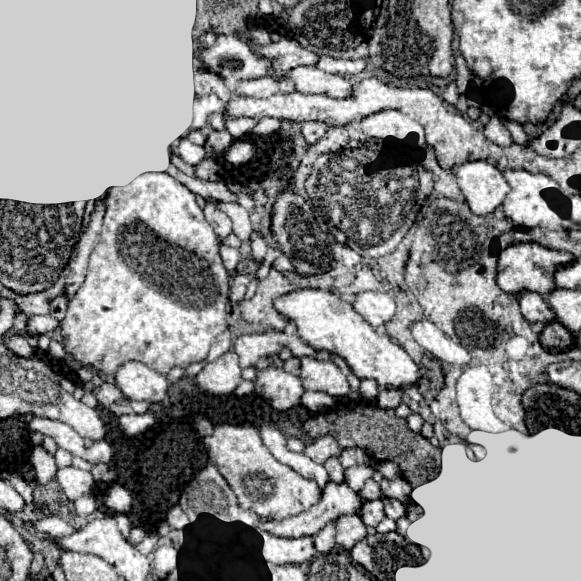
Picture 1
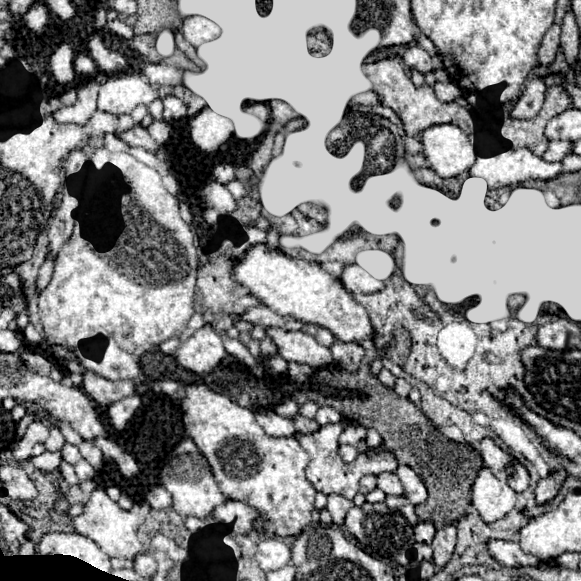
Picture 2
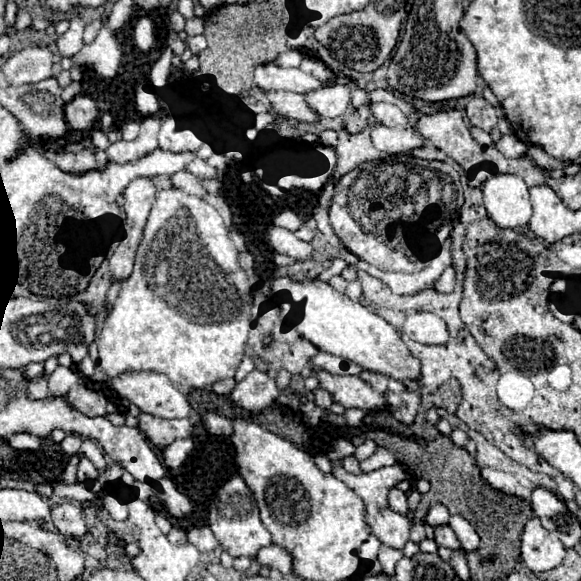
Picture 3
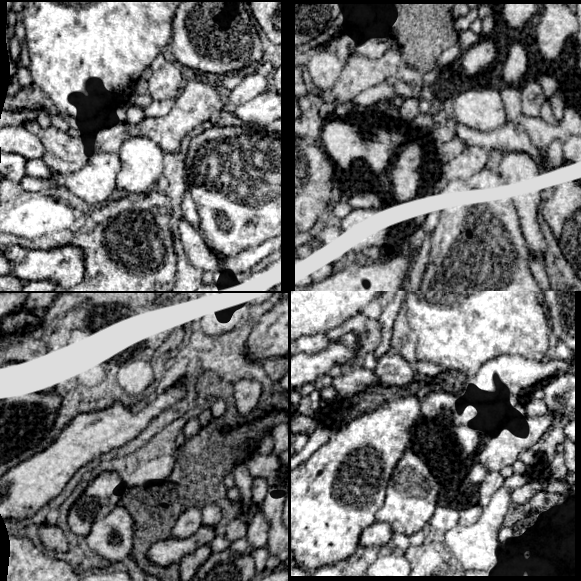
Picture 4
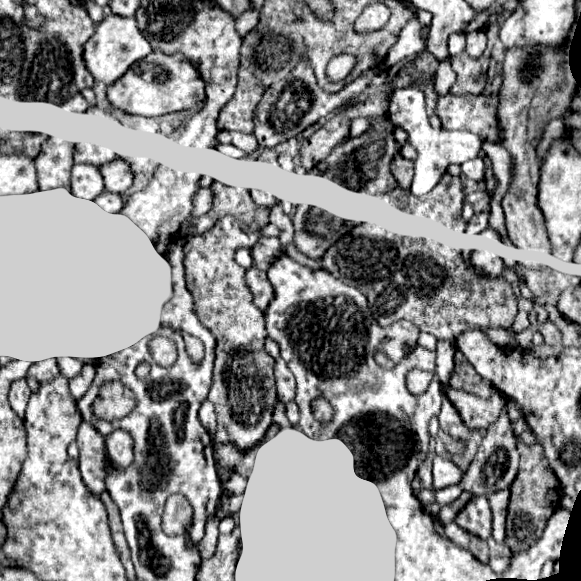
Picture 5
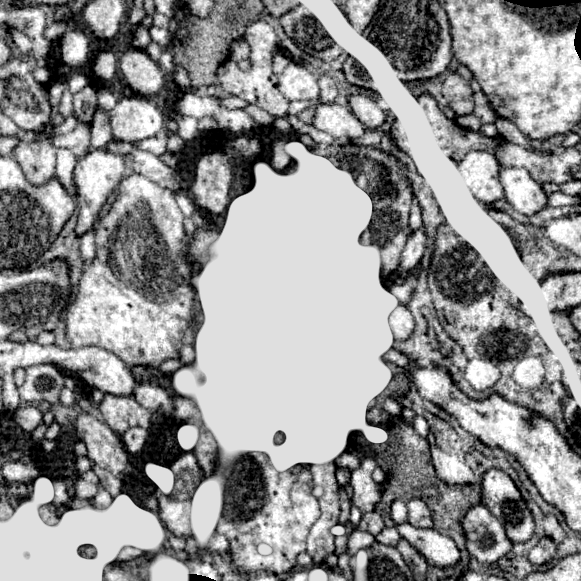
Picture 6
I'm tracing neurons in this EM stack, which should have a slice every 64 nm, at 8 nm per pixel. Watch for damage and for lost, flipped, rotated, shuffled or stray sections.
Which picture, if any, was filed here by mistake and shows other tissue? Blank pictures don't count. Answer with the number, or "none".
5

